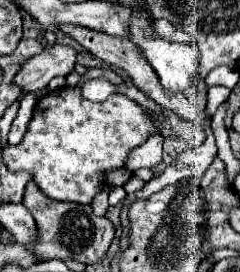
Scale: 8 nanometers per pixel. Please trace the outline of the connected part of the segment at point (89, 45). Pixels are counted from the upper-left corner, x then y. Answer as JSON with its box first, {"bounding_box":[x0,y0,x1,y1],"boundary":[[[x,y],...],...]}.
{"bounding_box":[58,26,174,112],"boundary":[[[58,26],[58,28],[64,34],[68,34],[70,38],[74,38],[80,46],[84,46],[90,52],[94,52],[96,58],[104,60],[106,64],[122,68],[132,78],[134,86],[138,86],[142,92],[146,92],[146,96],[150,96],[158,106],[174,112],[174,96],[162,90],[162,86],[158,82],[158,74],[154,74],[154,70],[150,70],[150,64],[146,64],[146,58],[142,58],[142,50],[138,50],[138,46],[134,46],[130,42],[130,38],[116,38],[116,36],[110,36],[110,34],[104,34],[104,32],[96,32],[96,30],[84,28],[84,26]]]}

